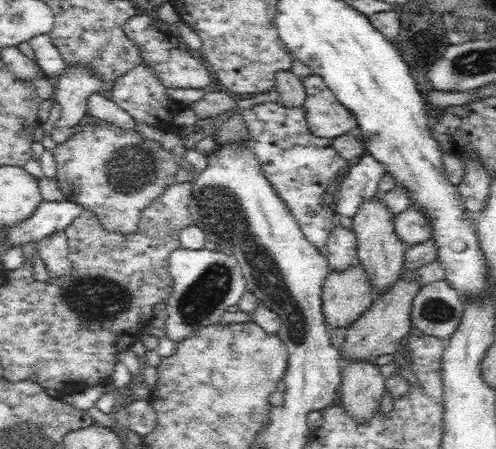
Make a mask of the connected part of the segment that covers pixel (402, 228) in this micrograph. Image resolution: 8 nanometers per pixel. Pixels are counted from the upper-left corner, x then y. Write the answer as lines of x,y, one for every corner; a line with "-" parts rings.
410,205
404,212
395,216
393,222
397,236
404,241
407,248
432,239
433,227
420,207

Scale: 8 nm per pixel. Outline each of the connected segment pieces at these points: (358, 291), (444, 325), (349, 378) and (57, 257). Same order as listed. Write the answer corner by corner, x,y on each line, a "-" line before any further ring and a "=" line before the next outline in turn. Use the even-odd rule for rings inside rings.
352,263
343,271
331,270
322,286
322,315
326,328
344,328
350,326
357,318
366,312
373,303
372,285
362,263
=
446,279
422,285
412,300
410,324
425,335
449,339
460,324
465,300
=
346,359
342,363
341,405
354,421
367,421
380,410
386,378
374,361
=
64,231
46,236
38,241
37,250
50,277
70,274
72,261
69,259
68,239

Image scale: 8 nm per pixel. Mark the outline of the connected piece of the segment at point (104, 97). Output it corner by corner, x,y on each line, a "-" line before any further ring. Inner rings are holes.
96,93
88,97
87,112
94,118
118,125
122,129
136,130
137,123
129,116
124,109
120,109
118,104
107,95
107,93

